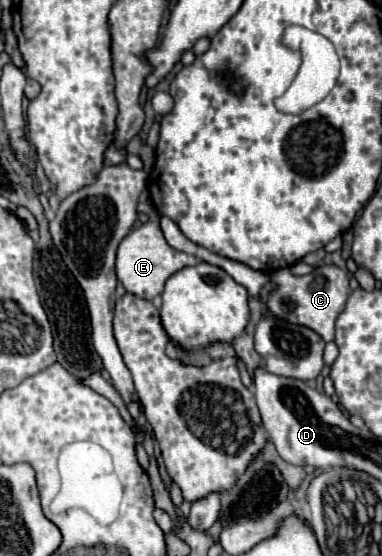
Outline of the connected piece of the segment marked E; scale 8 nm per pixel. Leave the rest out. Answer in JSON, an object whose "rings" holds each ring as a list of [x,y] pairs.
{"rings":[[[144,192],[138,201],[137,211],[139,213],[145,213],[148,216],[148,221],[134,227],[120,243],[118,247],[118,257],[116,257],[116,275],[118,275],[118,281],[124,285],[124,289],[136,297],[142,297],[142,299],[148,299],[152,301],[156,295],[160,295],[164,291],[164,283],[170,275],[174,275],[176,271],[188,267],[188,265],[196,265],[198,259],[194,255],[188,255],[188,253],[182,253],[182,251],[176,251],[172,249],[162,231],[160,231],[160,217],[158,213],[150,213],[152,210],[156,210],[150,201],[148,192]]]}

